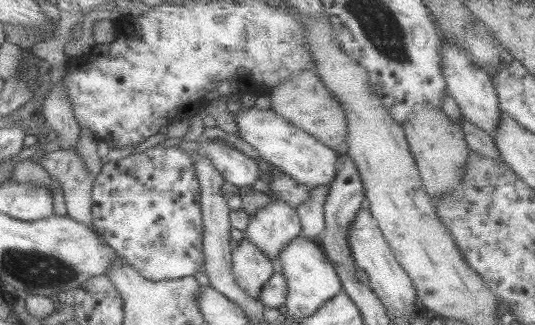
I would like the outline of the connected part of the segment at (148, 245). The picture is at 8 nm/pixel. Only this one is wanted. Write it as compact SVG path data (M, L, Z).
M159 144L155 147L150 147L147 151L143 151L142 153L135 153L128 156L128 158L106 163L95 181L94 216L96 216L96 219L94 219L94 224L96 224L96 228L98 228L98 231L105 237L104 239L121 254L126 262L136 268L146 279L167 281L195 276L197 272L200 272L200 268L205 267L207 263L205 247L206 223L202 204L203 184L198 176L197 163L194 161L194 153L184 151L180 149L178 145L166 147Z

